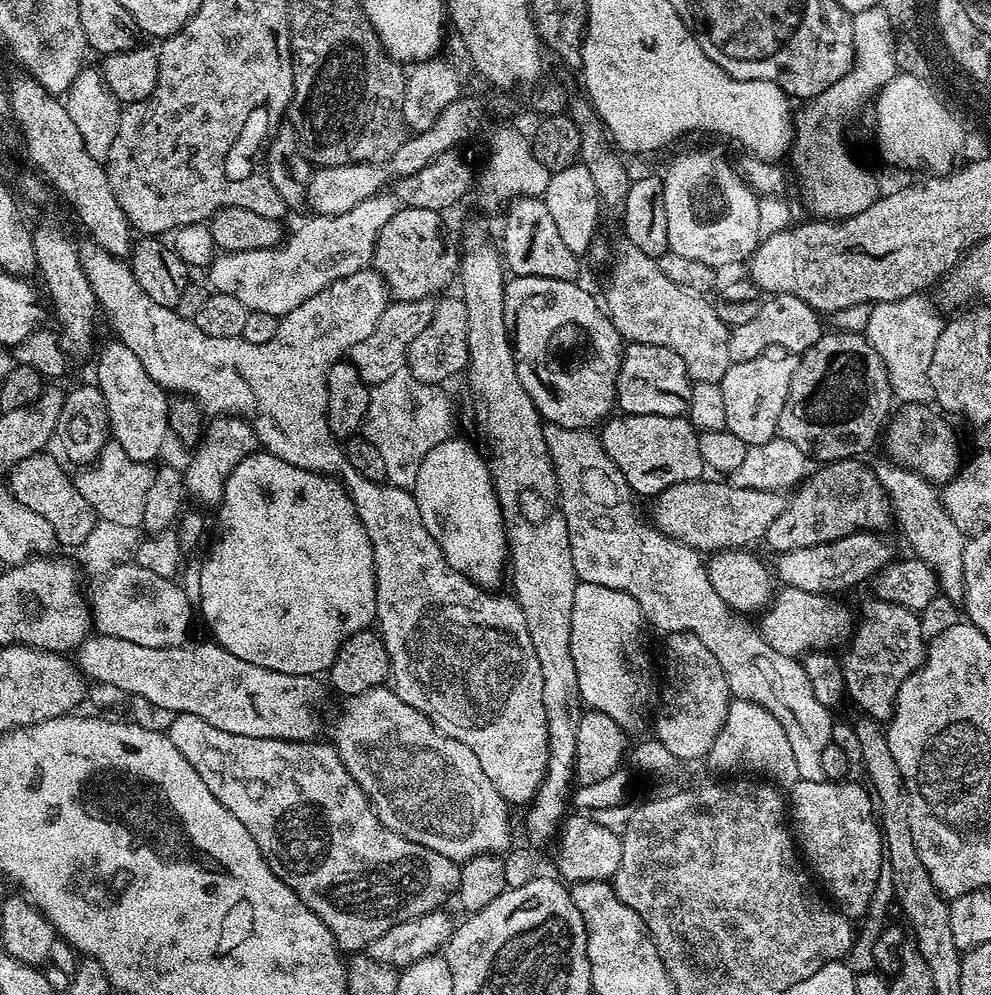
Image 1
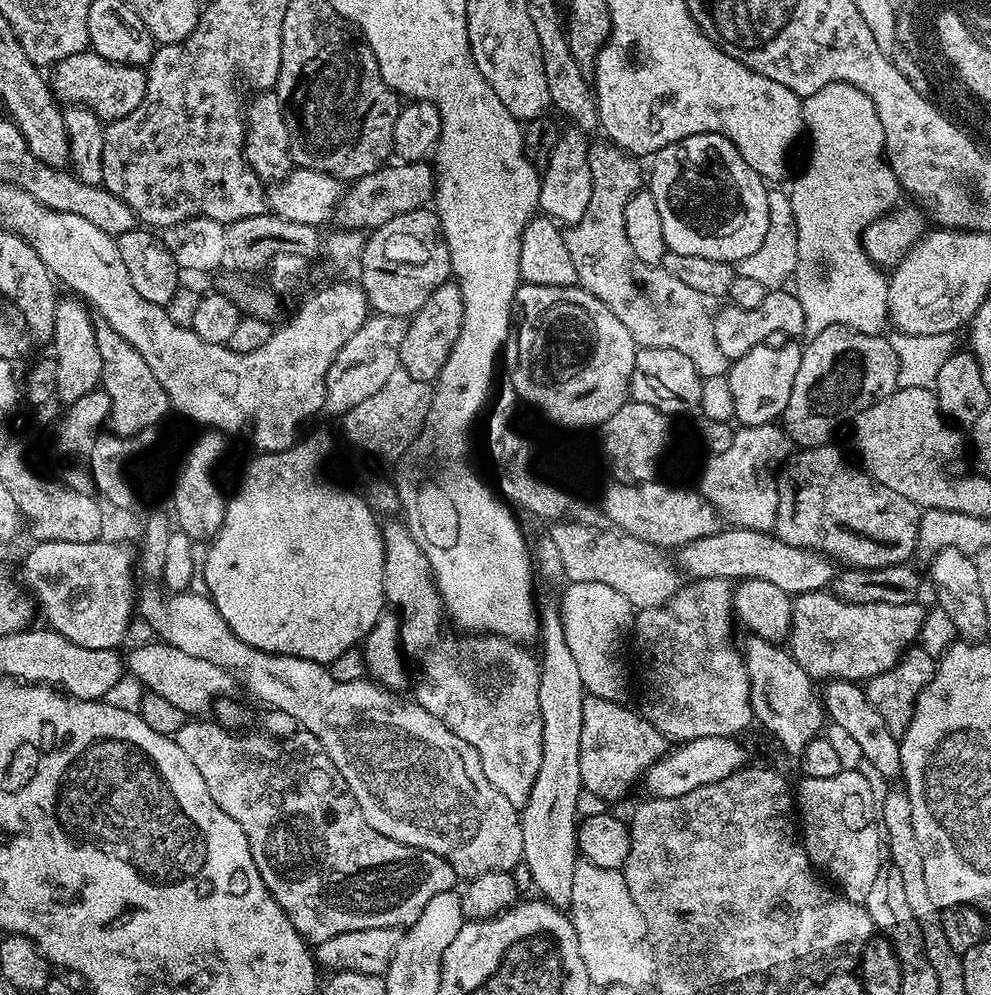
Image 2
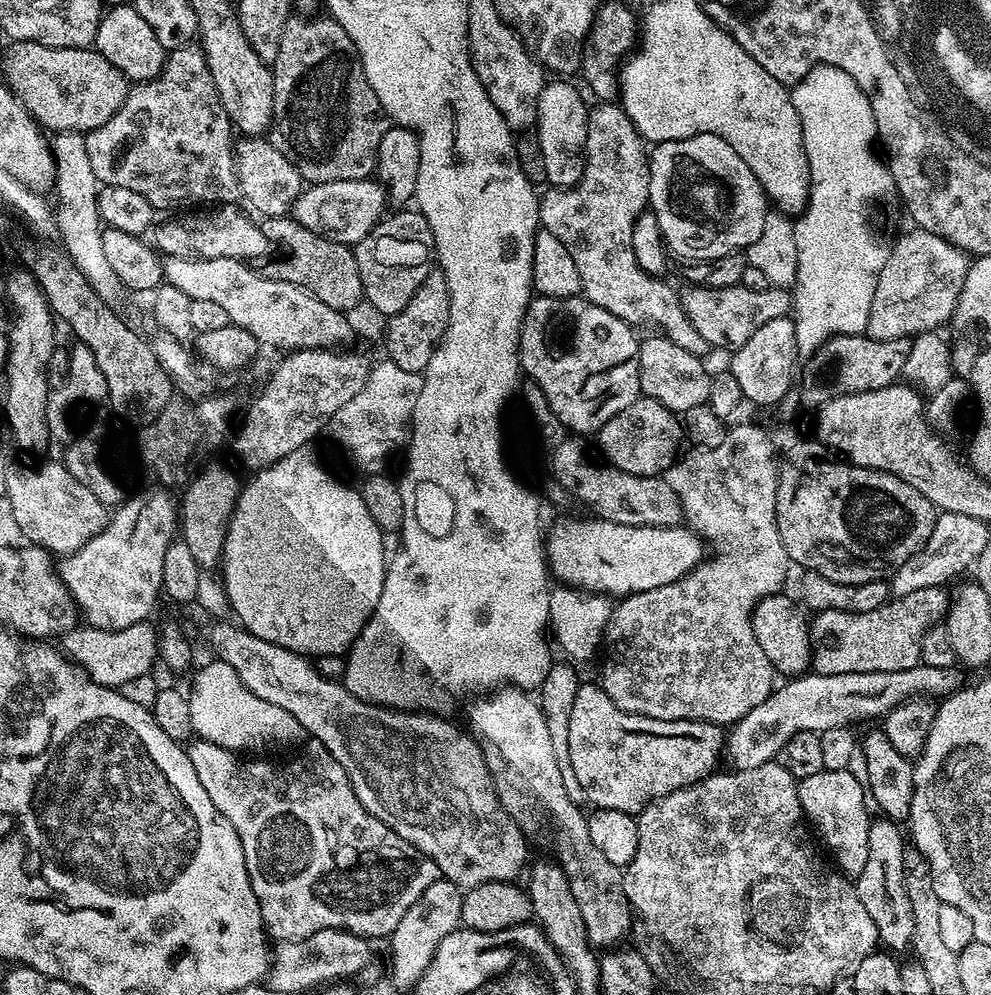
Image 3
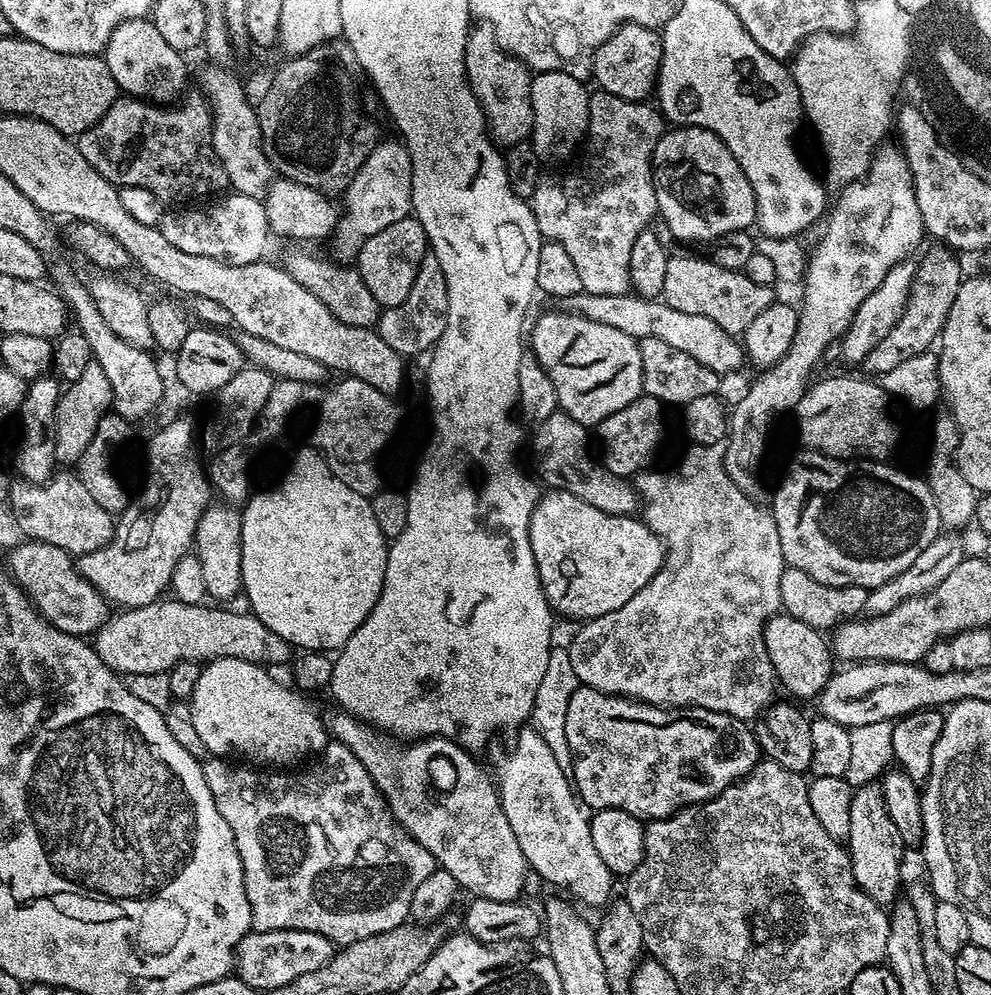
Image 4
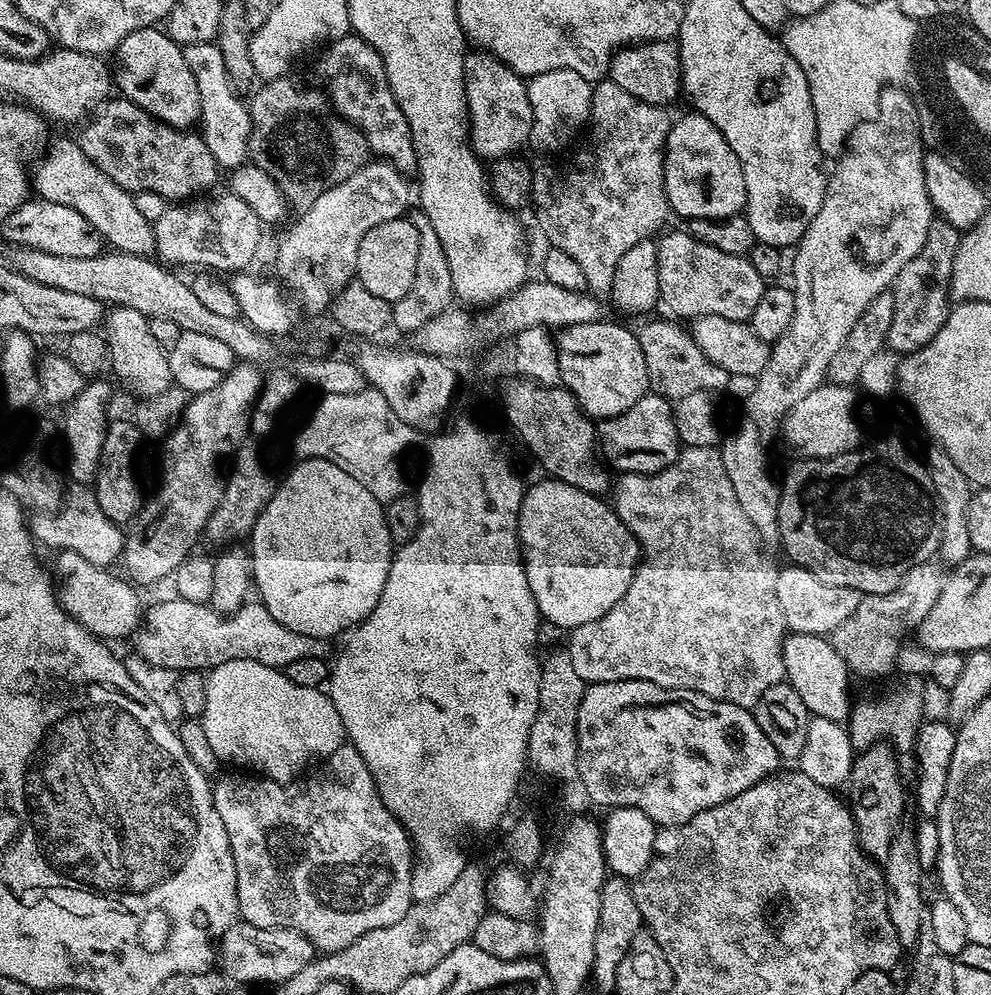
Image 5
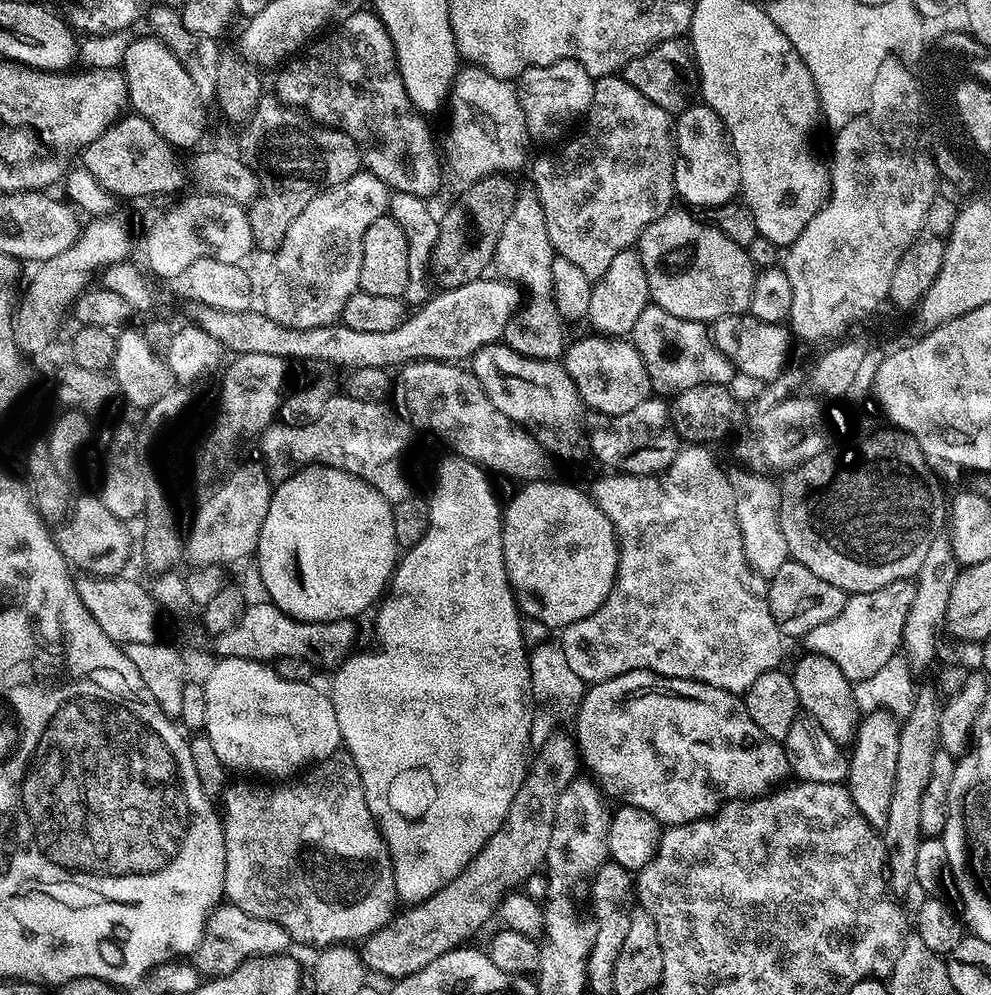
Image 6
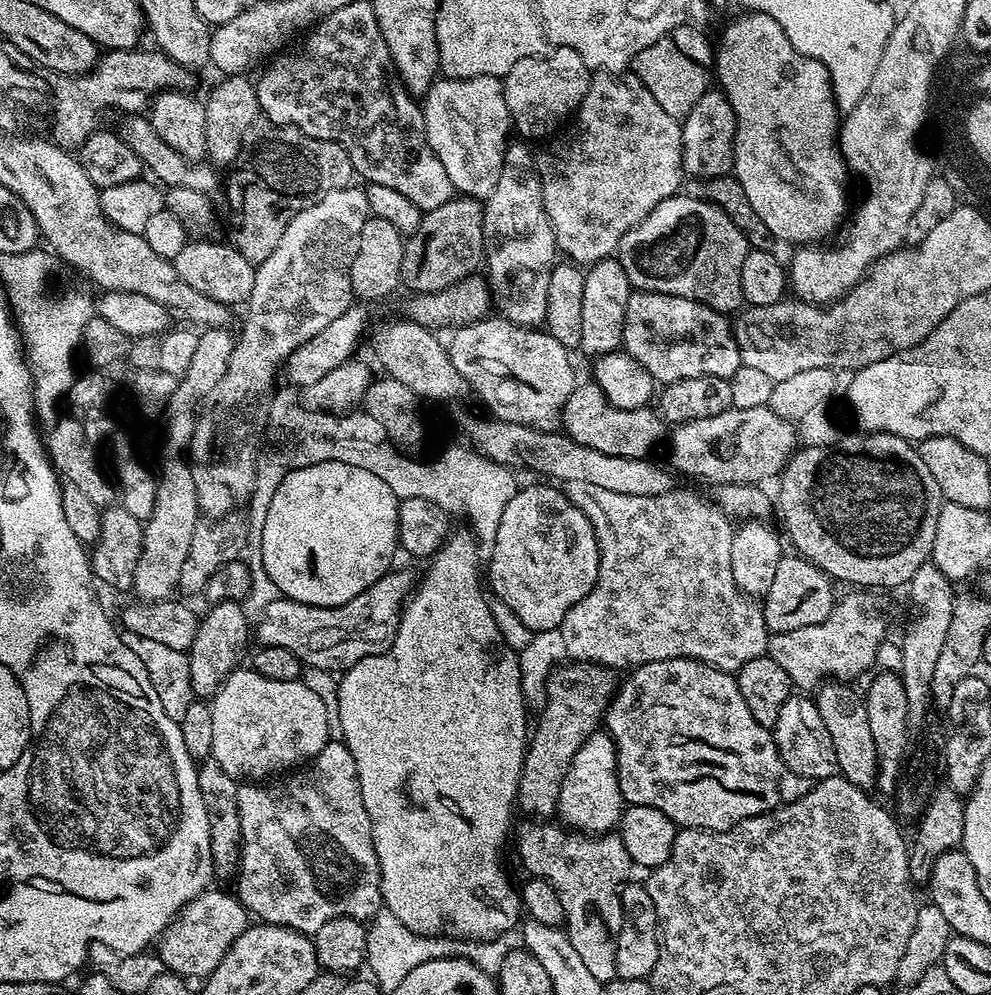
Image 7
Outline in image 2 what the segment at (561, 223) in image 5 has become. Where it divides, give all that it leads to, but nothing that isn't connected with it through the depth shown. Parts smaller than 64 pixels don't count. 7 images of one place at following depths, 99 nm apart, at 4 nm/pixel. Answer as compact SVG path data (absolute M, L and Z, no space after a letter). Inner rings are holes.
M603 142L593 143L588 150L588 161L590 162L590 174L592 175L592 189L590 190L590 206L586 206L586 212L574 225L563 229L566 251L574 261L576 271L576 284L584 288L594 298L598 298L630 330L634 342L642 348L657 348L658 350L678 350L685 358L694 362L694 370L698 370L701 378L714 378L727 373L730 362L722 349L718 347L714 335L713 313L708 312L709 301L698 290L685 286L678 282L678 278L666 274L663 267L655 264L642 262L630 242L626 239L626 202L635 192L641 191L640 164L641 161L633 156L631 152L624 152L616 144Z

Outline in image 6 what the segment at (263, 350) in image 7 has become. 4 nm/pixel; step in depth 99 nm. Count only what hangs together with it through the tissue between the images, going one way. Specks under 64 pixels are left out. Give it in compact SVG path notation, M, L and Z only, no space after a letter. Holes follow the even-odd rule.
M361 170L355 172L349 180L343 180L340 184L328 188L324 192L319 192L312 200L306 201L306 210L297 212L294 222L290 222L290 230L286 230L286 234L282 238L279 248L276 249L272 260L272 277L264 284L264 305L262 311L265 315L269 316L274 322L286 328L312 328L312 327L325 327L327 324L337 323L341 319L346 302L356 292L360 291L360 271L362 270L362 238L366 234L366 230L370 230L373 222L378 222L378 218L386 215L388 210L388 197L390 189L386 187L382 181L379 180L370 171Z

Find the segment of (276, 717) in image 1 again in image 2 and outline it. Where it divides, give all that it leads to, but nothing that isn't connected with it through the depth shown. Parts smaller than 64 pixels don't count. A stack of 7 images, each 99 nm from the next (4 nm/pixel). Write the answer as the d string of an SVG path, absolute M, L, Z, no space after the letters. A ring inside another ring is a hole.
M155 642L156 644L144 644L141 648L133 650L129 656L126 656L126 668L132 676L142 683L145 689L154 694L162 694L162 698L178 706L178 710L182 710L186 714L204 714L204 712L213 707L221 698L229 695L228 691L234 688L232 675L222 670L222 666L214 666L214 662L202 662L202 658L190 658L190 654L186 654L182 650L178 650L174 646L163 642Z

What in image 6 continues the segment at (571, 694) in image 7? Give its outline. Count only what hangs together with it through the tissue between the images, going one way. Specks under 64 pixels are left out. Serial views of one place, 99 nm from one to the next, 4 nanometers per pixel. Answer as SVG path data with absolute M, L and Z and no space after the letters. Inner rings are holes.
M555 734L546 740L545 744L535 749L531 757L528 773L524 775L518 794L514 794L514 802L510 802L510 810L502 822L502 826L482 846L482 850L458 874L458 878L447 881L442 890L432 896L425 896L420 904L405 907L399 914L393 915L384 927L379 928L362 944L362 959L369 973L377 972L380 976L403 978L430 966L434 958L451 952L453 948L465 945L472 935L487 922L491 916L497 915L500 901L513 890L519 889L535 872L545 867L550 850L550 830L554 830L554 818L558 810L558 798L562 798L562 790L577 779L581 771L582 761L578 755L575 739L571 735Z

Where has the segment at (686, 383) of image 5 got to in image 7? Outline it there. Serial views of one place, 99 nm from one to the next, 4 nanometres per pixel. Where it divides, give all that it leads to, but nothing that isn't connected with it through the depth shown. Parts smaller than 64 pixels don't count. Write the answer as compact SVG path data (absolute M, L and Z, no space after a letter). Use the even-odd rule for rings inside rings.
M633 291L631 298L626 302L622 348L650 373L653 381L660 386L678 382L682 378L709 376L731 380L732 375L741 366L734 324L725 313L714 310L702 302L694 302L690 298L678 298L661 292Z

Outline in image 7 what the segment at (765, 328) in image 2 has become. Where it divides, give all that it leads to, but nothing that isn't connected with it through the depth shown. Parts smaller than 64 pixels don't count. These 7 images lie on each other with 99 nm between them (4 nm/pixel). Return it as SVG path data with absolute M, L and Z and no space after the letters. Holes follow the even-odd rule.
M677 194L666 198L666 202L658 202L634 230L626 230L622 234L622 242L616 248L622 270L626 270L626 278L633 289L641 292L661 292L678 298L690 298L694 302L702 302L714 310L725 314L736 314L744 304L742 294L742 262L746 262L746 254L750 247L745 236L745 229L734 226L730 218L710 200L699 195L684 196Z

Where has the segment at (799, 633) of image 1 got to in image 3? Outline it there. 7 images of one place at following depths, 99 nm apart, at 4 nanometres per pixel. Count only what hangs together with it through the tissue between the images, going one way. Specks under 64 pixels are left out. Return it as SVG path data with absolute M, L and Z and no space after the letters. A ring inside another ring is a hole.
M937 586L896 596L878 610L854 614L842 610L817 612L808 625L812 643L812 668L822 675L871 674L875 671L909 670L918 667L920 643L934 625L948 615L949 593Z

